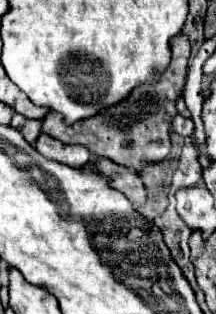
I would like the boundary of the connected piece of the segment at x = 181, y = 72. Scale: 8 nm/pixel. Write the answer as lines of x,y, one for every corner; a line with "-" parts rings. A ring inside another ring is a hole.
186,35
172,39
172,61
168,65
168,71
162,75
160,83
156,85
156,91
152,85
140,87
132,91
128,99
114,105
112,109
106,109
104,113
98,113
96,117
84,119
74,123
72,127
64,125
60,113
48,111
48,115
42,119
42,133
48,133
50,137
56,137
64,143
78,143
84,145
90,153
98,157
112,159
118,165
130,167
140,171
146,163
152,161
164,161
170,153
170,123
176,117
176,97
182,93
184,79
186,79
186,65
190,57
190,43

